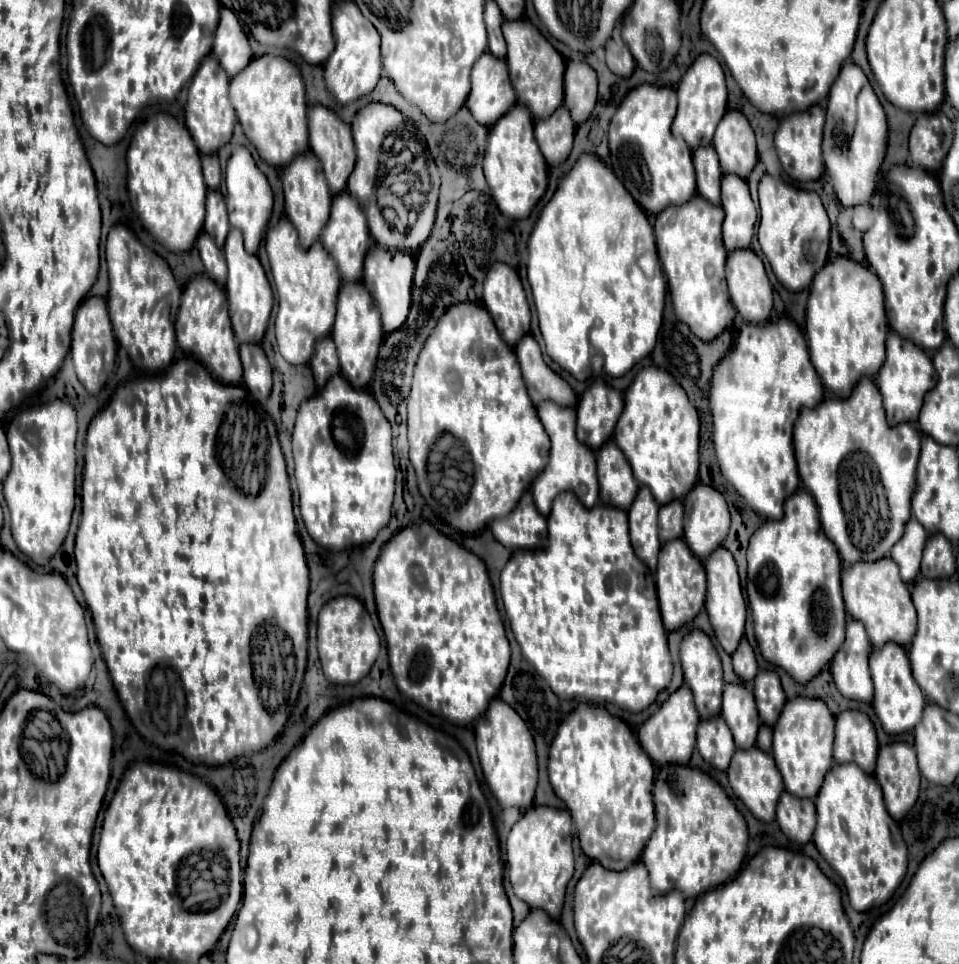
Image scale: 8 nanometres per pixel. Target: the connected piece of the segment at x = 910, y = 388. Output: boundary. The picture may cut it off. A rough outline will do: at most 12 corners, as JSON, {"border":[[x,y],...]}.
{"border":[[893,330],[875,376],[889,424],[915,422],[937,382],[931,358]]}

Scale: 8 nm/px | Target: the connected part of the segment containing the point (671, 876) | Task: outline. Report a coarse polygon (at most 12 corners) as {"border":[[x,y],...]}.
{"border":[[687,764],[655,776],[641,854],[655,892],[737,876],[745,816]]}

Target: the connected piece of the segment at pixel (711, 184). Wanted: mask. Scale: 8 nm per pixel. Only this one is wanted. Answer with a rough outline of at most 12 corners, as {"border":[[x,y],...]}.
{"border":[[713,146],[695,148],[697,192],[719,204],[721,166]]}

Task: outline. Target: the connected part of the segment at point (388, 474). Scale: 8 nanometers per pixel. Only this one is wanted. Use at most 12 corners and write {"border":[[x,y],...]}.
{"border":[[333,374],[292,432],[299,510],[369,544],[395,492],[391,424]]}

